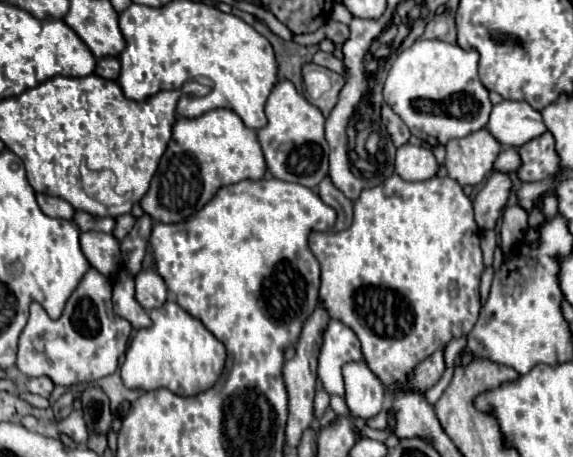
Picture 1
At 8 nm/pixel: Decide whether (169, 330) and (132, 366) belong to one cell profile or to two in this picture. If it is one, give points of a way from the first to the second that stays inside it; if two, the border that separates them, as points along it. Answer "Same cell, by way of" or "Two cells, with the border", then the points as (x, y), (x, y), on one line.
Same cell, by way of (153, 344)

